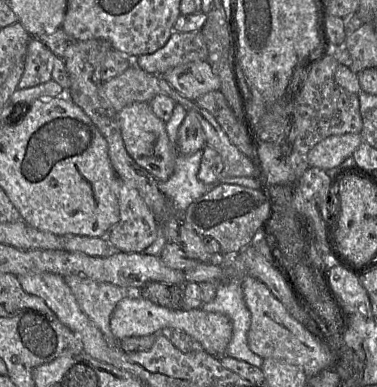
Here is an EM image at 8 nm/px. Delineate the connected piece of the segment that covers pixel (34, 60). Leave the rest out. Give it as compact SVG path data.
M37 37L28 43L25 67L18 88L31 88L52 79L55 54Z

